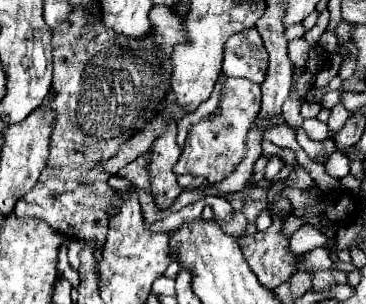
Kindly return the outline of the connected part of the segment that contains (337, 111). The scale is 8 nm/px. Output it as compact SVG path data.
M336 102L332 106L332 114L330 114L330 120L328 120L328 130L332 134L336 134L344 126L344 122L348 120L348 116L350 116L350 112L342 106L342 102Z

